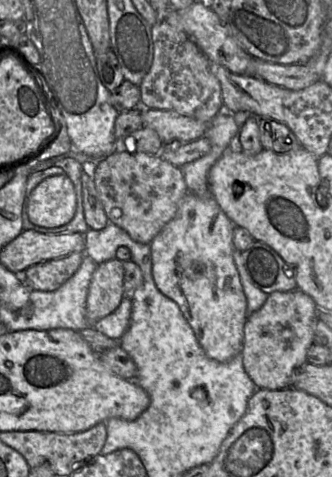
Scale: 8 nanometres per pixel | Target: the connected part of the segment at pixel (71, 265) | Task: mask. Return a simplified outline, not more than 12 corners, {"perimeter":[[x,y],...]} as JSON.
{"perimeter":[[85,252],[23,272],[32,290],[55,291],[75,274]]}

